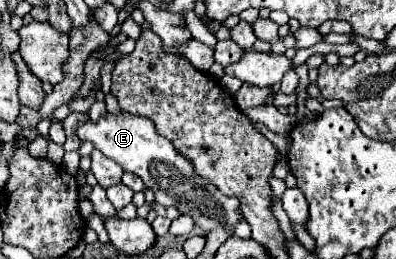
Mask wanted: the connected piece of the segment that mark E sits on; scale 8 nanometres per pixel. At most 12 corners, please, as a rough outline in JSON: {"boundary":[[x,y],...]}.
{"boundary":[[145,116],[77,126],[207,236],[245,220]]}

